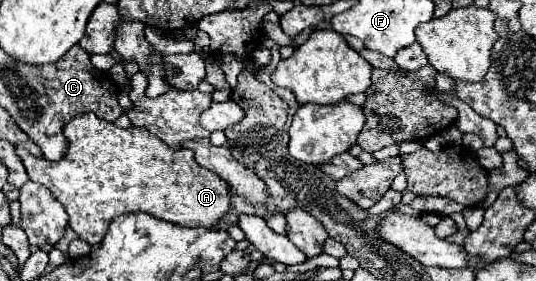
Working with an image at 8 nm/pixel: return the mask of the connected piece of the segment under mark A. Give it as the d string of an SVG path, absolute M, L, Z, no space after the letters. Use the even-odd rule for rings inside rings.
M81 114L73 118L65 126L65 138L69 140L69 152L59 162L49 162L45 158L35 158L25 148L17 148L17 154L23 160L23 166L29 174L29 178L37 184L43 184L51 190L51 194L65 206L69 214L69 226L77 232L81 240L95 246L99 244L111 220L115 216L127 214L127 212L149 212L161 220L179 224L179 226L203 226L203 228L217 228L217 222L223 220L233 202L229 196L229 184L219 178L215 172L199 166L193 158L193 152L187 148L169 148L165 142L161 142L157 136L147 132L145 128L117 128L113 122L101 120L95 114Z

